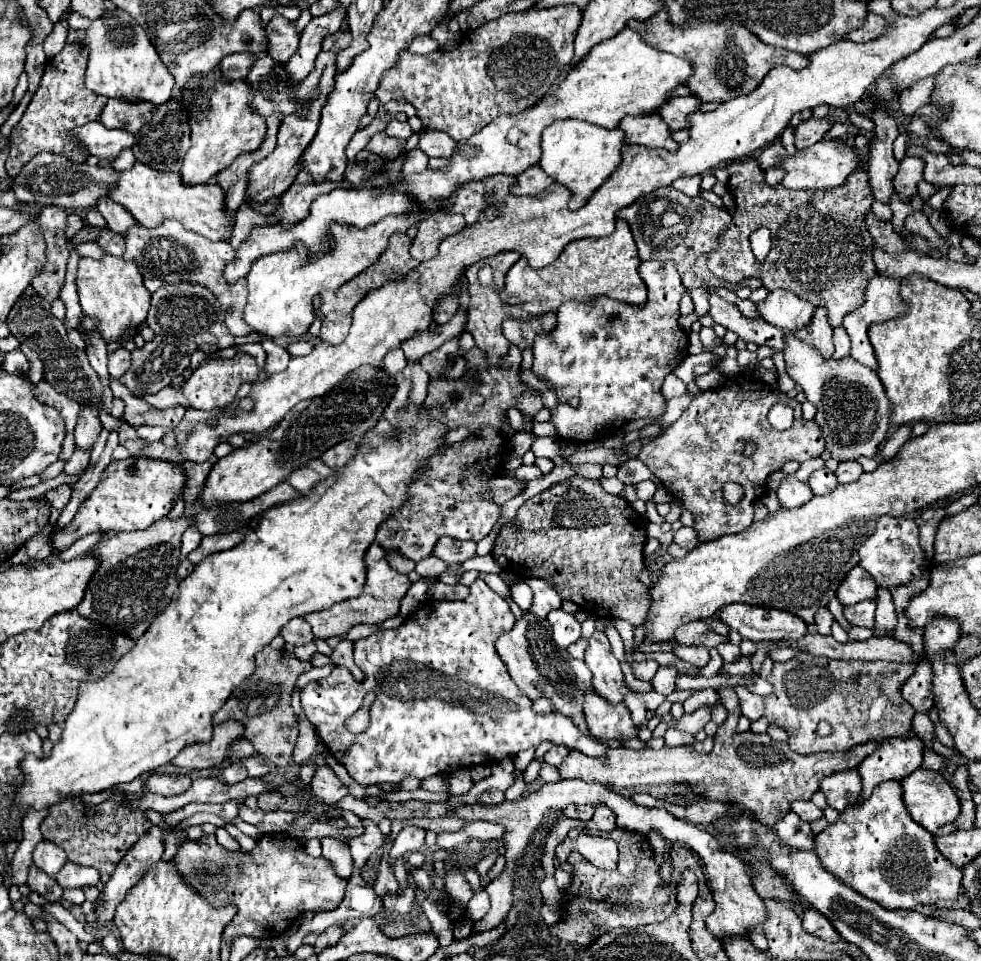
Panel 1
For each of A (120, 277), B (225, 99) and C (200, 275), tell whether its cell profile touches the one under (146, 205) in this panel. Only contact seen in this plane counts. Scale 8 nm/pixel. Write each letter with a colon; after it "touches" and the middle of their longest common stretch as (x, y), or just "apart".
A: apart
B: touches (192, 185)
C: touches (184, 228)

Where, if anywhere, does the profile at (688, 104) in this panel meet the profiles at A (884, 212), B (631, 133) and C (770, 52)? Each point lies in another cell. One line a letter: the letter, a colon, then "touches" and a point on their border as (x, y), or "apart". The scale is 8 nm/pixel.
A: apart
B: touches (664, 121)
C: touches (697, 96)

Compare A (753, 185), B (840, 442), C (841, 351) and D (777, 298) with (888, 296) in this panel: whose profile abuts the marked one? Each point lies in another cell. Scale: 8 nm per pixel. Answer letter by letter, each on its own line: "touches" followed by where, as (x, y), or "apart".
A: touches (863, 302)
B: touches (862, 364)
C: touches (849, 338)
D: apart

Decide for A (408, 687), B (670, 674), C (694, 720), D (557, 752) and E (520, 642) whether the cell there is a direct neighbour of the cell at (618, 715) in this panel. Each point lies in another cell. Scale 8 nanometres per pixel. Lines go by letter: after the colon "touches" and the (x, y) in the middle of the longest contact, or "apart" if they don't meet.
A: touches (598, 739)
B: apart
C: apart
D: apart
E: touches (584, 713)

